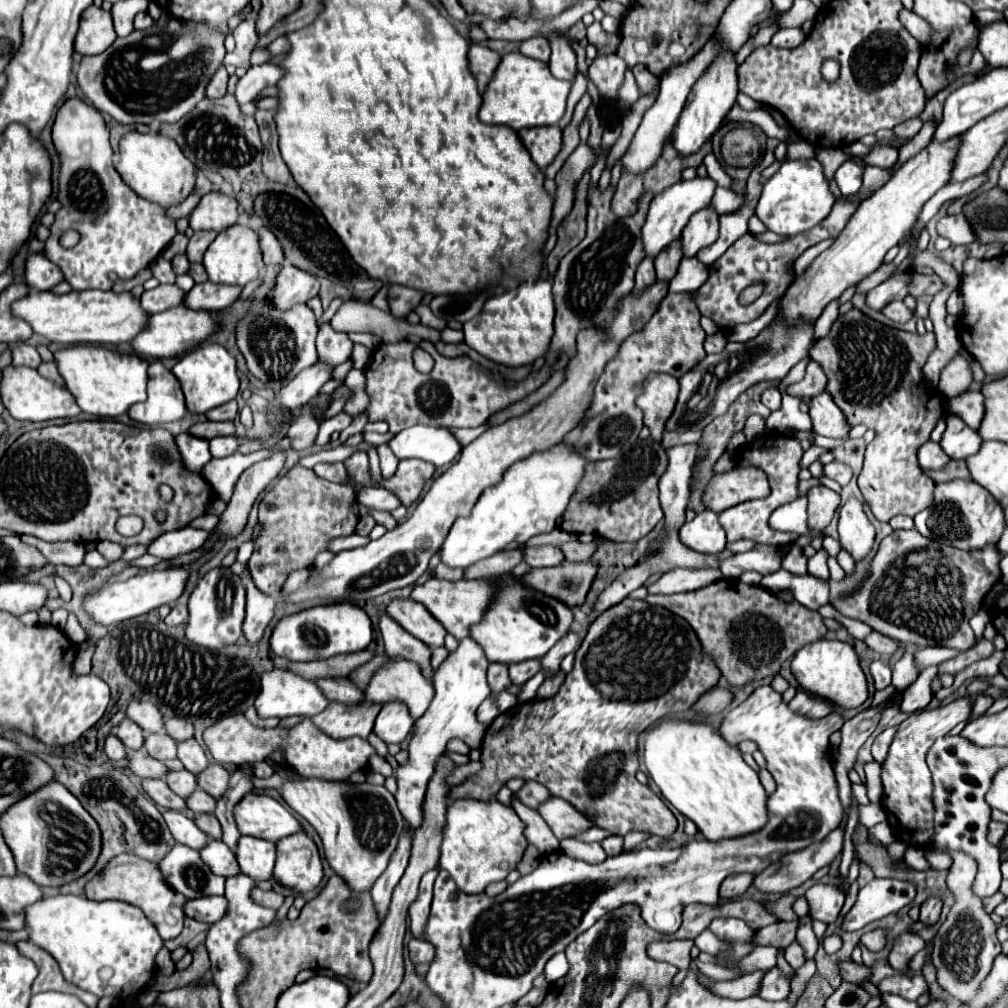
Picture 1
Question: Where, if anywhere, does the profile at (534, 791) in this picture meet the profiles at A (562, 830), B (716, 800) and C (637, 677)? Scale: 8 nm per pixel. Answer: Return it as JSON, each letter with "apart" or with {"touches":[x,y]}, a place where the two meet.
{"A":{"touches":[542,802]},"B":"apart","C":{"touches":[541,784]}}

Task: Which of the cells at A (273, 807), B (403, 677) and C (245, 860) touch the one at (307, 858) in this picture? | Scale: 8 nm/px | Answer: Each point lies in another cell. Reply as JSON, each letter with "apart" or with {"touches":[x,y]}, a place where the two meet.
{"A":{"touches":[288,836]},"B":"apart","C":{"touches":[274,862]}}

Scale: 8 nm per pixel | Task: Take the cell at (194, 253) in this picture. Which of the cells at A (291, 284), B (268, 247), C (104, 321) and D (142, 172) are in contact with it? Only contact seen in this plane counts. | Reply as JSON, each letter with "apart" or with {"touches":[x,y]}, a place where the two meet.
{"A":"apart","B":"apart","C":"apart","D":"apart"}

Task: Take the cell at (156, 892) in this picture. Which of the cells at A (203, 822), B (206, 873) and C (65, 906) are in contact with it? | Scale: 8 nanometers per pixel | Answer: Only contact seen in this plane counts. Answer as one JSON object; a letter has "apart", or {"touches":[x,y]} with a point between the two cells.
{"A":"apart","B":{"touches":[169,884]},"C":{"touches":[135,906]}}

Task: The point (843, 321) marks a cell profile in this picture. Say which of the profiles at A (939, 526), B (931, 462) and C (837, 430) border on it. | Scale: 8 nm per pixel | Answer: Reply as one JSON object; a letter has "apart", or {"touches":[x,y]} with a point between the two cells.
{"A":{"touches":[930,504]},"B":{"touches":[917,454]},"C":{"touches":[839,408]}}

